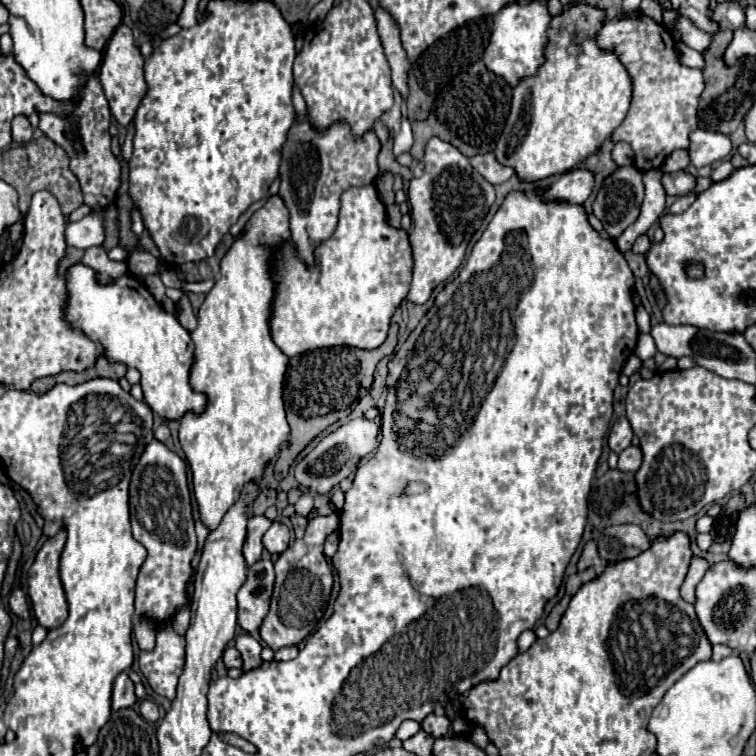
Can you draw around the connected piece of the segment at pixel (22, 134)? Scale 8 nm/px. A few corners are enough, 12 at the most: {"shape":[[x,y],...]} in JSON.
{"shape":[[24,115],[12,121],[12,139],[24,145],[32,139],[32,127]]}

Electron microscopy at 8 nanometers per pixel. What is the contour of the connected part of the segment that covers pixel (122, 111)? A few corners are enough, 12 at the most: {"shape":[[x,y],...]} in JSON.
{"shape":[[118,25],[98,69],[110,111],[124,127],[144,93],[144,57]]}

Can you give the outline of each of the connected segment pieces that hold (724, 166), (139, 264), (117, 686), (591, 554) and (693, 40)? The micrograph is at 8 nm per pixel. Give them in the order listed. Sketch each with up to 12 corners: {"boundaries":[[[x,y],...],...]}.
{"boundaries":[[[726,159],[712,171],[712,181],[722,181],[734,171]],[[136,249],[128,259],[134,275],[158,273],[158,261],[148,251]],[[126,673],[114,681],[112,709],[136,703],[134,683]],[[588,541],[578,561],[578,571],[602,563],[596,543]],[[676,13],[680,41],[700,53],[710,33],[698,29],[688,17]]]}

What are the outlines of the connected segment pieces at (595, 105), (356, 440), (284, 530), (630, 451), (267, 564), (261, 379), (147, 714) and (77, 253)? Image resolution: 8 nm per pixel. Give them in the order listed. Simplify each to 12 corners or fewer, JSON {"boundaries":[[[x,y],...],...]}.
{"boundaries":[[[572,3],[548,61],[512,89],[498,163],[576,169],[624,121],[628,73]],[[364,417],[326,435],[294,469],[328,495],[378,445]],[[278,521],[264,533],[262,545],[270,553],[288,547],[290,531]],[[628,447],[620,453],[618,469],[638,471],[642,465],[640,447]],[[274,565],[248,567],[238,591],[238,625],[256,631],[270,607]],[[278,195],[222,259],[192,331],[200,415],[180,419],[214,531],[286,445],[270,337]],[[140,701],[140,715],[154,723],[158,719],[156,703]],[[68,246],[58,264],[59,276],[70,265],[79,262],[84,250]]]}

